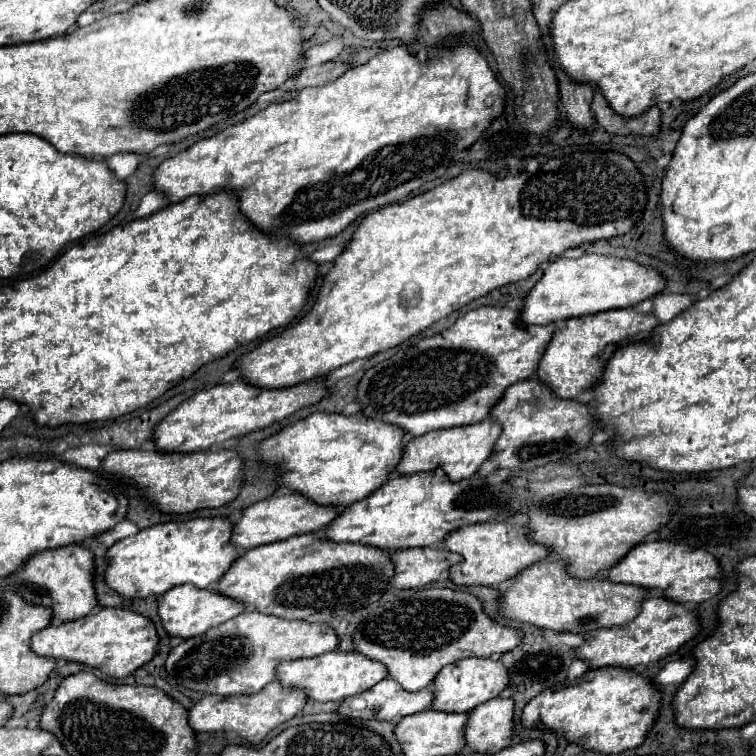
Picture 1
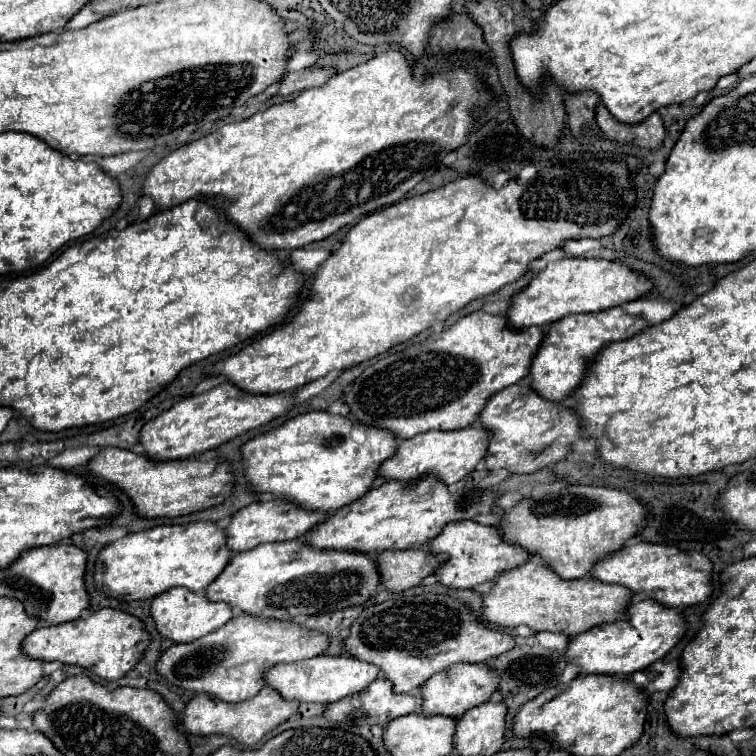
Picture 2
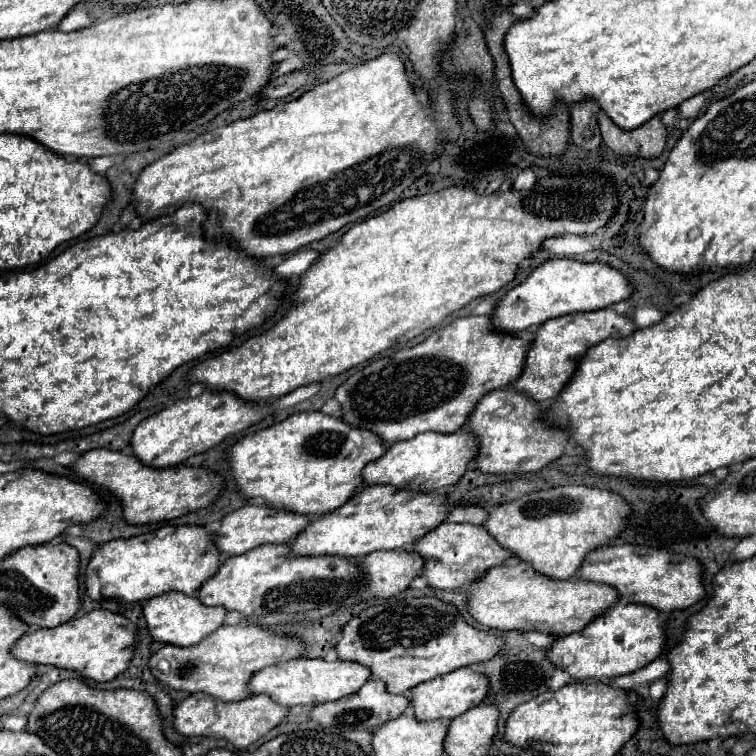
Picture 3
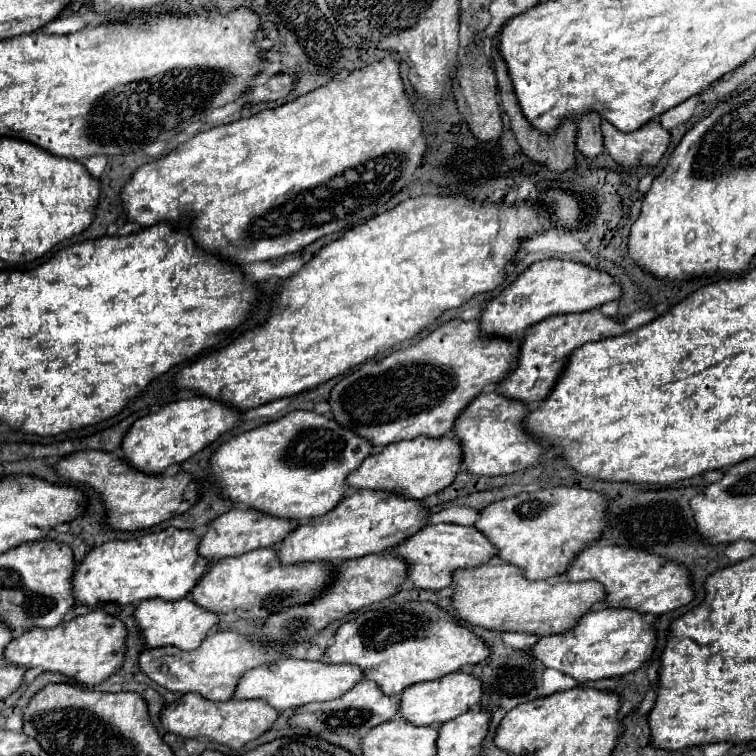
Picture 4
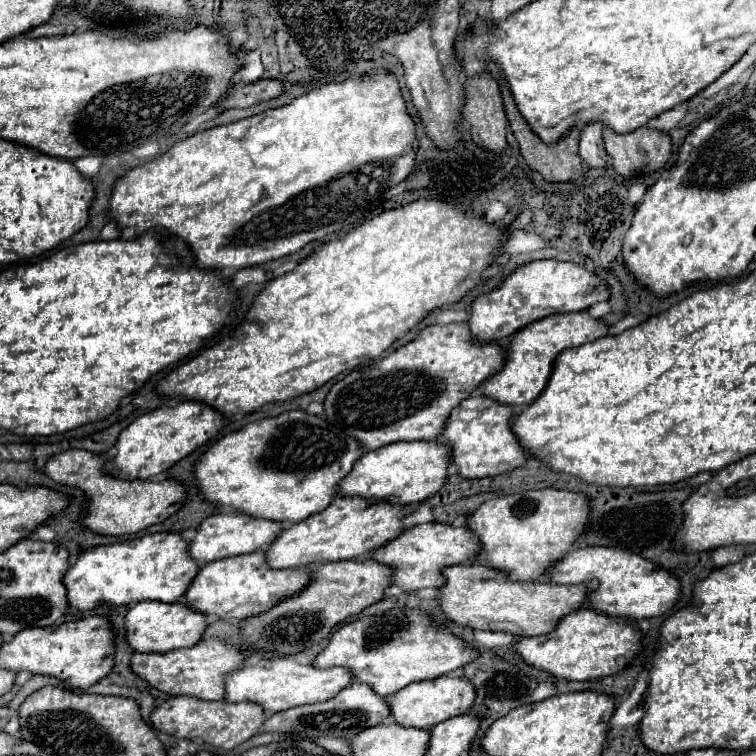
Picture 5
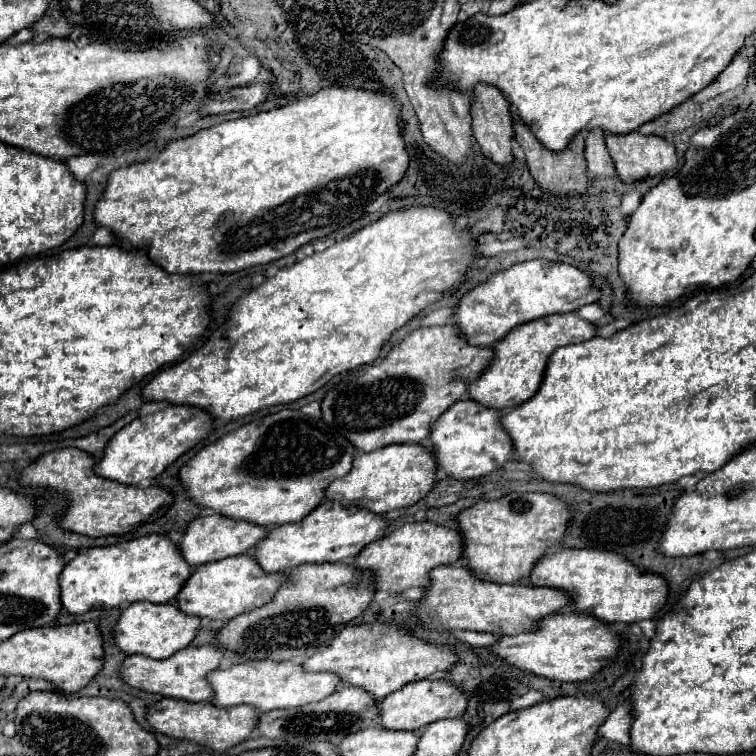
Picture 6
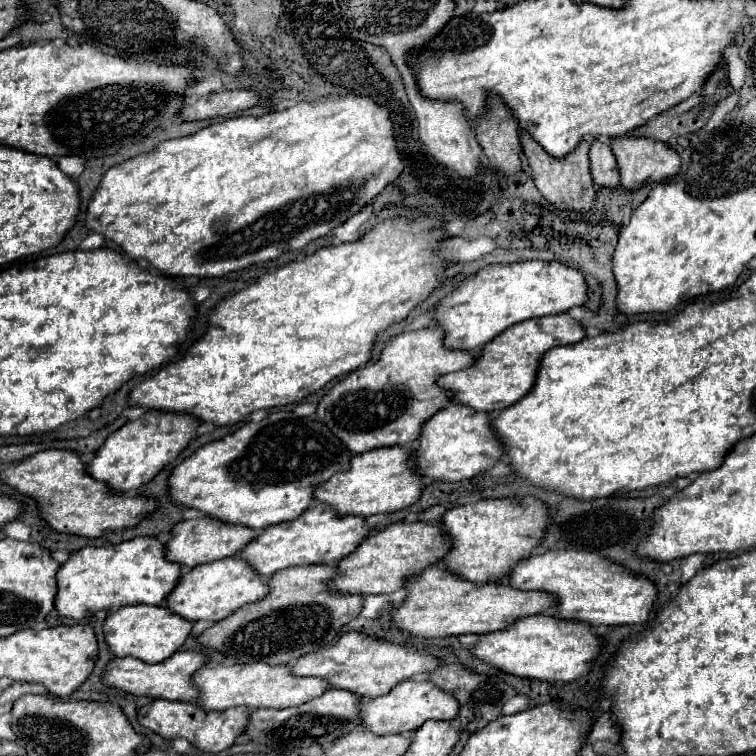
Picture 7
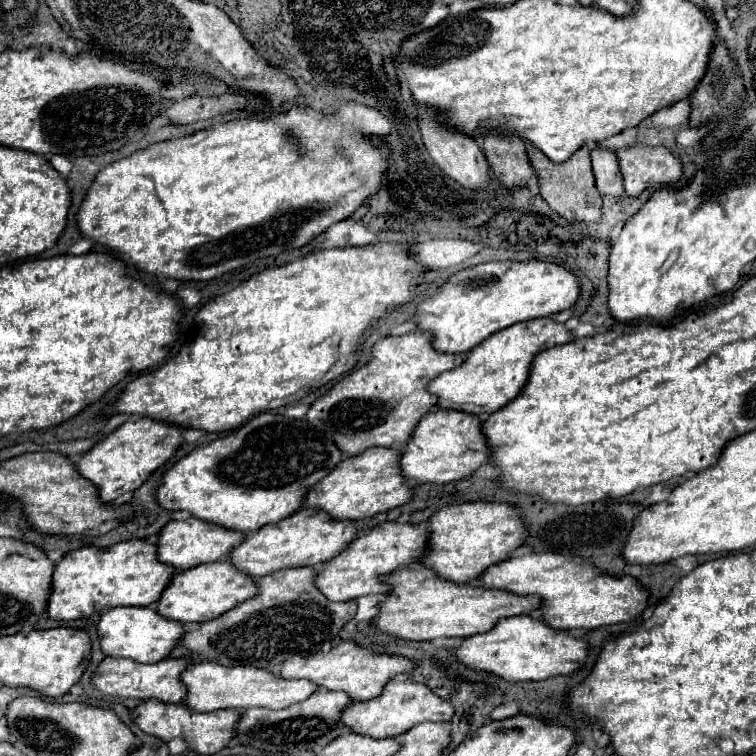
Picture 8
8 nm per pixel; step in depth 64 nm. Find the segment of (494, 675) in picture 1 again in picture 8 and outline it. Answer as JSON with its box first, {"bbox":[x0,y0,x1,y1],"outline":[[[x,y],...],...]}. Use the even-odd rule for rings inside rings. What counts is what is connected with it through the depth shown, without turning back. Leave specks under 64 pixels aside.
{"bbox":[342,680,454,738],"outline":[[[392,680],[388,682],[388,686],[384,688],[384,692],[372,700],[366,702],[352,702],[344,714],[342,714],[342,722],[354,730],[356,734],[364,734],[364,736],[372,736],[372,738],[394,738],[400,736],[404,732],[408,732],[408,728],[420,724],[420,722],[448,722],[454,716],[454,708],[448,700],[442,700],[440,696],[436,696],[428,686],[420,684],[420,682],[412,682],[412,680]]]}

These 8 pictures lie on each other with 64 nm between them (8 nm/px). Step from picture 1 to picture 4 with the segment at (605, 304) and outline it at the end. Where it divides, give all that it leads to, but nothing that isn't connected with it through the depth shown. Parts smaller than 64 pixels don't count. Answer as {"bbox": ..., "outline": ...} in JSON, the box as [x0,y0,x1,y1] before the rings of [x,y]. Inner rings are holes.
{"bbox":[480,260,620,338],"outline":[[[542,260],[534,262],[526,272],[518,276],[516,282],[506,286],[496,298],[492,298],[484,306],[480,316],[480,328],[488,336],[522,338],[530,326],[542,322],[548,316],[600,308],[606,302],[618,300],[620,294],[620,284],[608,272],[588,268],[570,260]]]}

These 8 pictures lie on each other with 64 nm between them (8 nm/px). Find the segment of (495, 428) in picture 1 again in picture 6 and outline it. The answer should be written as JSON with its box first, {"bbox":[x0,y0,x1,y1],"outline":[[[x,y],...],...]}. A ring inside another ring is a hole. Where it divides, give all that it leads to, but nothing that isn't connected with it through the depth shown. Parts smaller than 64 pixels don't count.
{"bbox":[326,444,438,514],"outline":[[[392,444],[368,454],[360,452],[354,458],[350,474],[334,480],[328,486],[326,498],[338,500],[344,506],[360,504],[370,512],[384,514],[390,510],[414,506],[418,500],[422,500],[434,488],[438,480],[436,474],[438,474],[438,464],[430,448],[422,444]]]}

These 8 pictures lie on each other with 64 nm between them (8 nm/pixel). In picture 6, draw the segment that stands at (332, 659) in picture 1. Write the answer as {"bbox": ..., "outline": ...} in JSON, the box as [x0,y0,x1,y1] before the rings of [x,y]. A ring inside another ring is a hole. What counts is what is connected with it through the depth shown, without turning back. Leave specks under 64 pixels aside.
{"bbox":[208,660,340,712],"outline":[[[258,660],[258,662],[246,662],[230,666],[228,670],[216,670],[208,674],[208,680],[214,688],[212,704],[216,706],[236,706],[236,704],[250,704],[258,708],[260,712],[270,712],[278,708],[296,708],[302,704],[318,702],[336,692],[340,686],[340,678],[332,676],[332,672],[304,672],[300,664],[294,664],[292,660],[274,662],[274,660]]]}

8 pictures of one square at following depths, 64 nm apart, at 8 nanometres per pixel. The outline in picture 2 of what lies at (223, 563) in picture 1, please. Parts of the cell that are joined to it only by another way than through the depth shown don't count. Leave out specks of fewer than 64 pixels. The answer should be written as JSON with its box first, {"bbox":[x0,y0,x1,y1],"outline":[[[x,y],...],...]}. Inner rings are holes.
{"bbox":[94,522,232,600],"outline":[[[216,522],[154,526],[108,544],[98,556],[94,580],[100,592],[124,600],[154,598],[174,586],[202,592],[218,578],[222,568],[230,562],[230,556],[232,550],[226,546],[224,528]]]}

